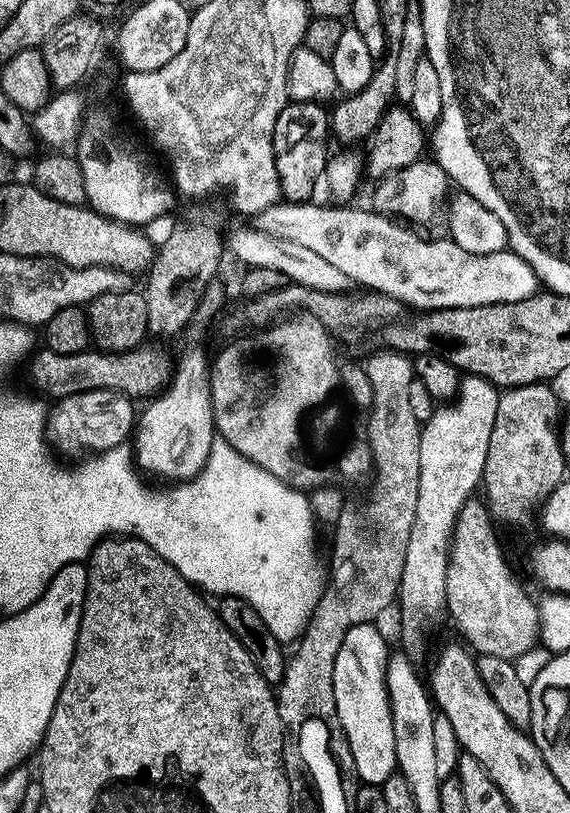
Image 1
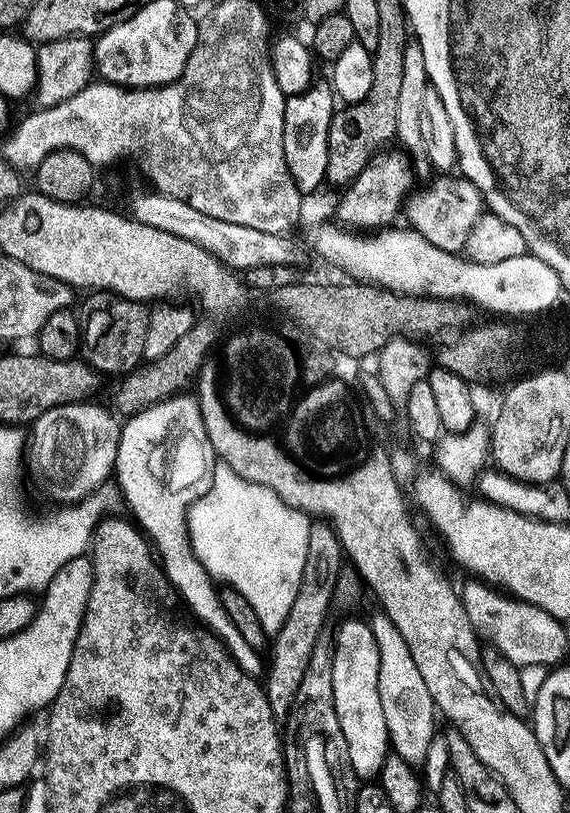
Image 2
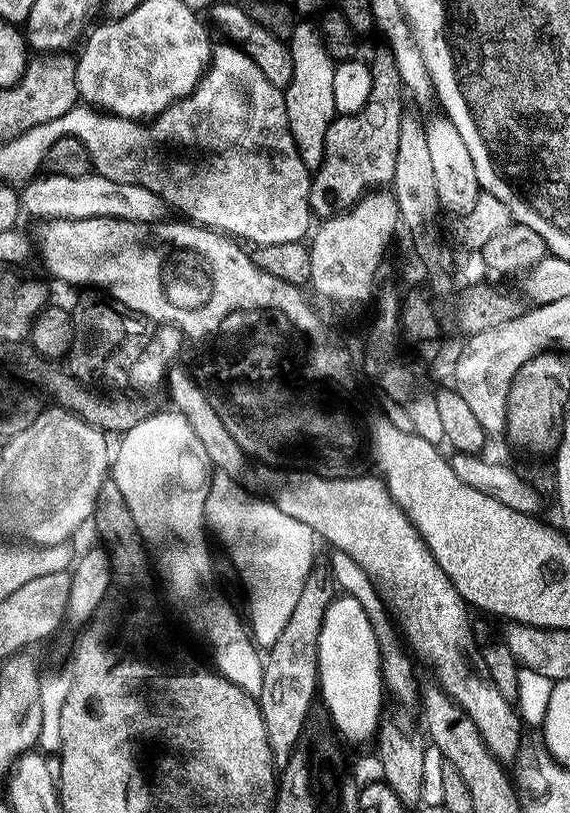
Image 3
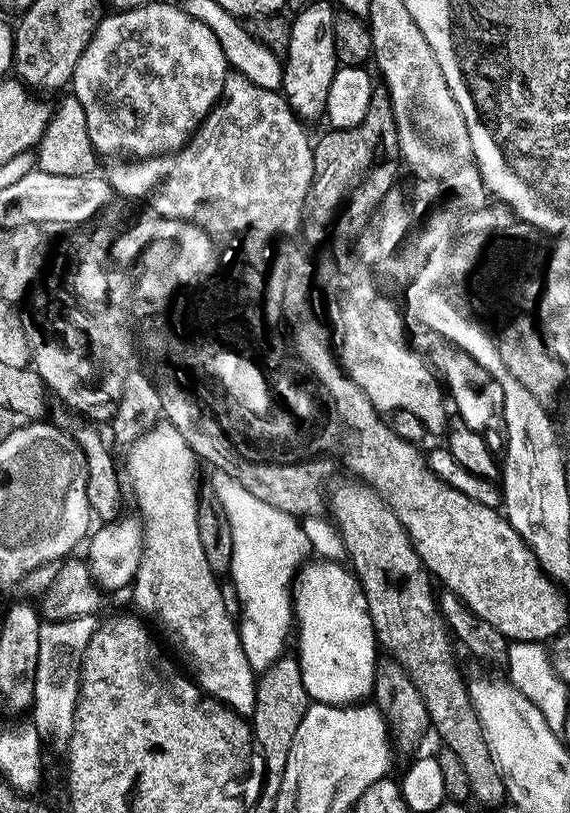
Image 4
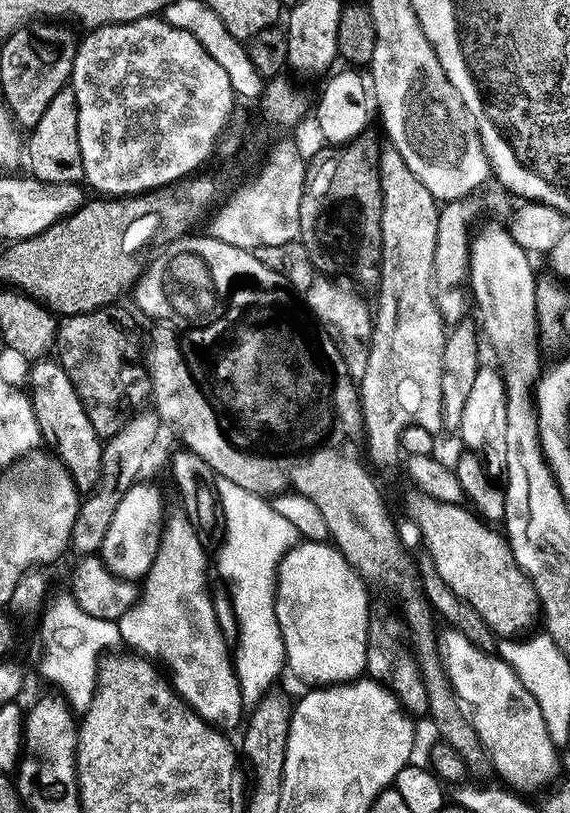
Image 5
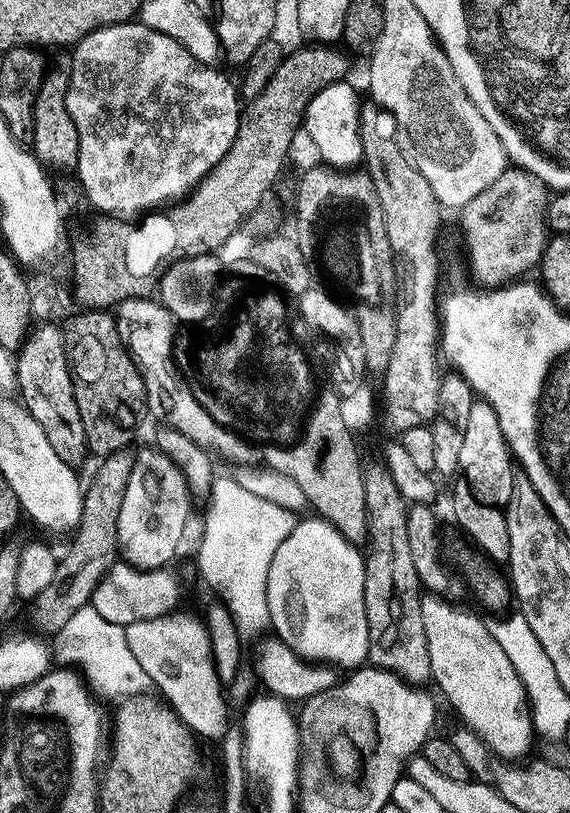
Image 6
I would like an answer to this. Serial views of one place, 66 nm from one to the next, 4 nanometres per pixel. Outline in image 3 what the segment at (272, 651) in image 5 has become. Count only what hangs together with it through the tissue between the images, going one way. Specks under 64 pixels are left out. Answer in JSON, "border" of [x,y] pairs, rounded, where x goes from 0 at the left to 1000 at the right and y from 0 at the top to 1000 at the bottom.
{"border":[[[391,581],[381,582],[370,592],[360,630],[368,649],[377,645],[400,645],[382,664],[400,673],[398,683],[414,694],[426,722],[432,728],[435,723],[435,733],[442,737],[440,784],[458,798],[472,800],[500,779],[551,697],[551,656],[544,647],[495,632],[475,616],[442,609]]]}

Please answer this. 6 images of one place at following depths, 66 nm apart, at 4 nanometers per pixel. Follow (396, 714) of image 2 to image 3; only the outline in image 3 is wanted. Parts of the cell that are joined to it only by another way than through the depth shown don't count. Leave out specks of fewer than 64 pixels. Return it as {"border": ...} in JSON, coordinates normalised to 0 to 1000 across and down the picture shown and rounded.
{"border":[[[595,677],[581,680],[582,691],[579,690],[579,700],[588,722],[598,729],[609,733],[619,733],[628,740],[635,740],[635,750],[642,750],[642,760],[649,760],[649,770],[656,770],[660,784],[667,791],[667,812],[674,815],[674,844],[682,852],[695,855],[695,861],[712,870],[732,870],[733,862],[740,856],[739,843],[730,843],[730,824],[723,819],[721,812],[709,803],[711,793],[695,785],[695,777],[688,774],[688,768],[681,764],[684,759],[682,749],[677,747],[675,737],[667,731],[667,724],[660,715],[653,713],[646,706],[632,696],[628,691],[621,691],[621,686],[614,686],[614,681]]]}

